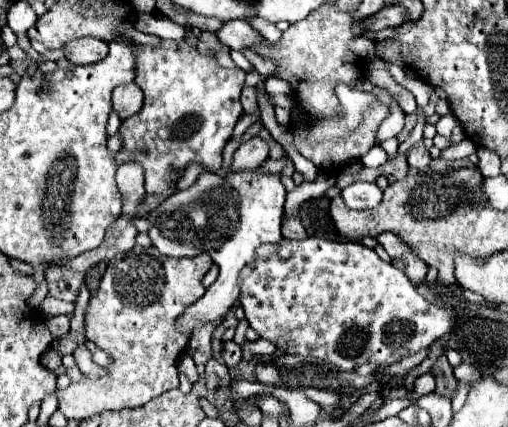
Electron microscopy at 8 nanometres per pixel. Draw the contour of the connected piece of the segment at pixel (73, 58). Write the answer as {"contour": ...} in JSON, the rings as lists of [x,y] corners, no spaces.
{"contour":[[[81,37],[67,43],[67,59],[75,65],[87,65],[97,63],[109,53],[109,47],[105,41],[95,37]]]}

